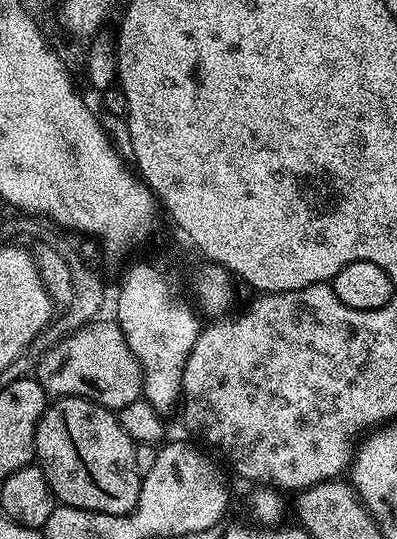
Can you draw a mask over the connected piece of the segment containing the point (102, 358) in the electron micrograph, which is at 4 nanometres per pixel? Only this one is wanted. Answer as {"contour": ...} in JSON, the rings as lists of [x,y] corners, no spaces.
{"contour":[[[115,320],[94,321],[72,332],[42,357],[37,376],[52,397],[78,396],[119,411],[143,394],[143,375]]]}

